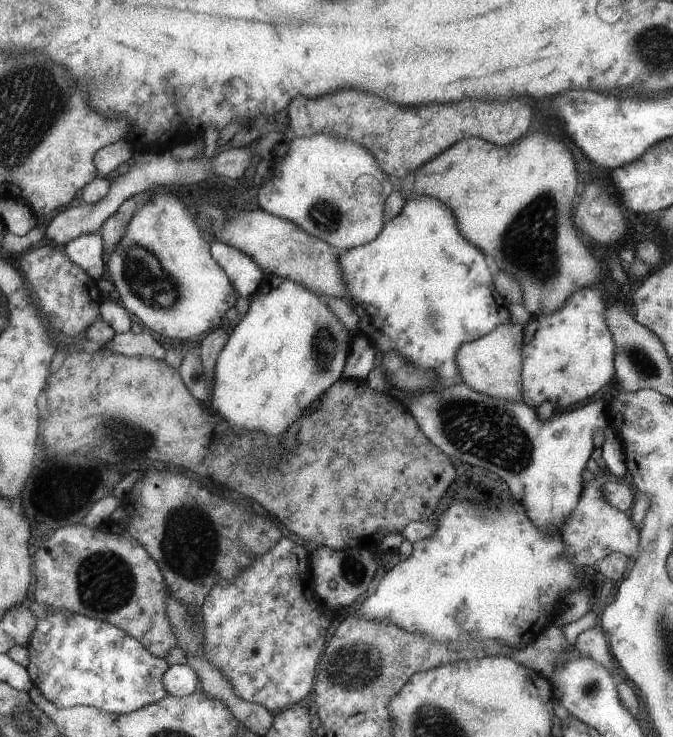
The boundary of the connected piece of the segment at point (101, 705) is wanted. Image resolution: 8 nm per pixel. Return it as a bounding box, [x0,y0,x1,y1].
[26,600,169,714]

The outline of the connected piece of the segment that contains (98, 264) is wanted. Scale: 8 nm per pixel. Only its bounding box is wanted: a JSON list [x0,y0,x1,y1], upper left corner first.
[63,232,103,280]

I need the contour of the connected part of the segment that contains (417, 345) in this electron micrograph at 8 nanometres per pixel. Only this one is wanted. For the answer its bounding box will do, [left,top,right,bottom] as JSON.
[337,196,509,404]

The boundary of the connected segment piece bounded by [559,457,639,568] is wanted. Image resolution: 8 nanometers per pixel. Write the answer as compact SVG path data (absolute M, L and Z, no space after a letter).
M589 457L585 462L585 469L589 470L595 478L591 478L589 482L584 482L584 489L581 490L580 501L577 506L571 510L571 514L567 514L567 518L563 520L563 524L559 524L561 540L565 544L563 554L579 568L590 566L599 562L602 558L611 552L619 552L631 560L635 558L637 546L639 546L638 528L633 527L629 513L621 512L613 508L611 504L605 502L605 498L601 496L601 485L604 477L599 479L599 472L603 461L596 461Z

